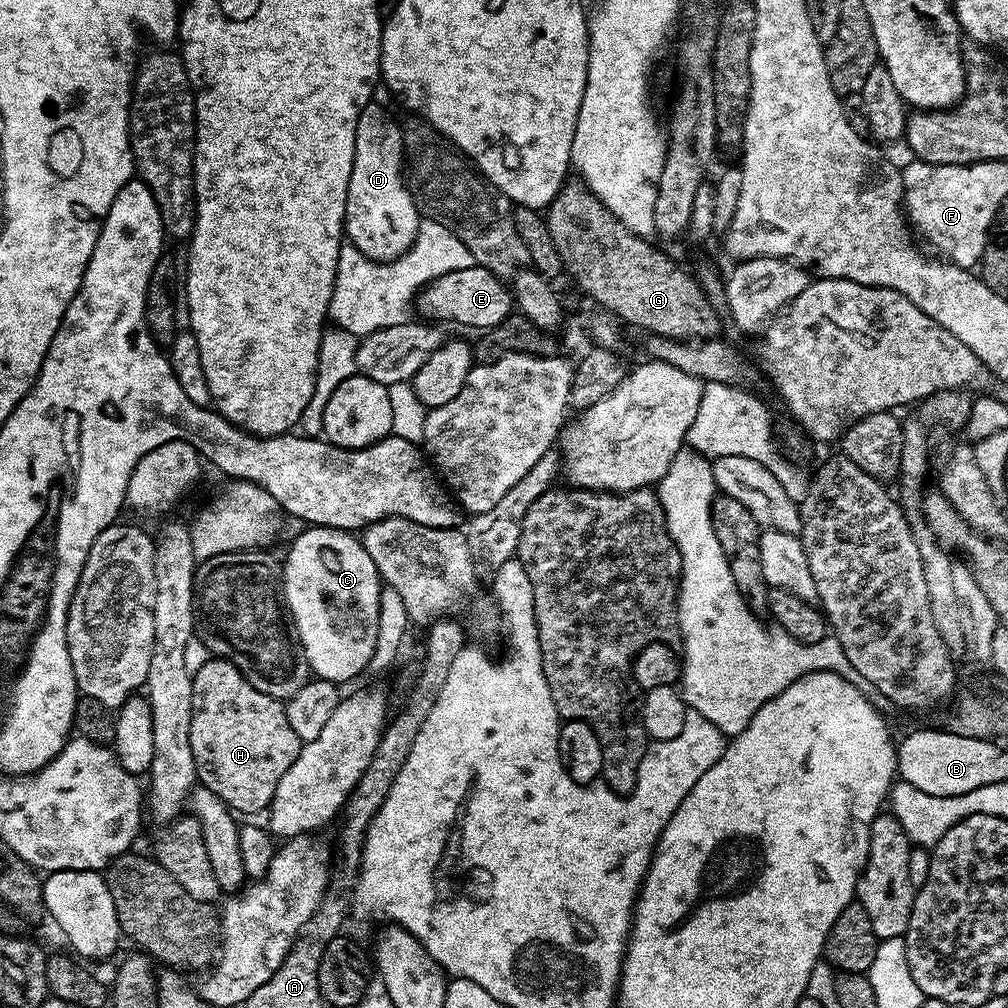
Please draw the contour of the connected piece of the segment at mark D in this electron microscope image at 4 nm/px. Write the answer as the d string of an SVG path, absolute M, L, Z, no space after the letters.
M379 102L365 106L358 114L358 130L354 138L354 170L350 174L350 186L346 194L344 235L347 243L353 244L363 256L371 260L396 260L407 252L414 242L422 223L419 208L412 200L412 193L406 183L406 157L404 154L404 133L401 125Z

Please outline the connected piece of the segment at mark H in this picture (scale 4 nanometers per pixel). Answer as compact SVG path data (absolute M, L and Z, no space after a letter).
M211 658L197 673L192 674L192 717L190 718L190 750L194 750L194 766L197 781L210 789L233 813L260 812L271 805L274 790L282 782L282 774L294 766L302 742L286 718L281 701L270 694L262 694L230 661Z

